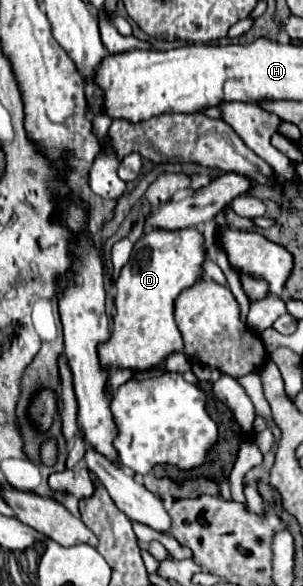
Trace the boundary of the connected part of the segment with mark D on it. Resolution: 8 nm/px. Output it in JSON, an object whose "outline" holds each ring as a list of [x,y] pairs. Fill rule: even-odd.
{"outline":[[[149,227],[133,245],[129,263],[115,279],[117,299],[113,315],[113,333],[107,343],[99,345],[103,367],[147,371],[161,365],[173,351],[183,351],[183,337],[173,319],[175,299],[179,293],[203,277],[205,239],[195,227],[189,229],[155,229]]]}

